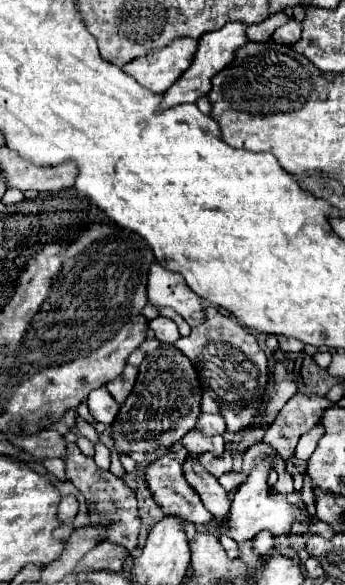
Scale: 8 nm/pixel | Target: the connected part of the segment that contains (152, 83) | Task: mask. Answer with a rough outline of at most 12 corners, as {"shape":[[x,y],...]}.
{"shape":[[195,38],[123,68],[147,90],[165,92],[193,62]]}

